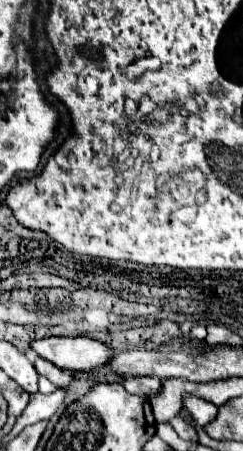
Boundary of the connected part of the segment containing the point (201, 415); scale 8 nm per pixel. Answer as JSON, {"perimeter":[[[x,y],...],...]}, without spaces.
{"perimeter":[[[187,397],[185,399],[185,409],[191,413],[193,421],[199,427],[205,427],[207,423],[211,423],[217,415],[217,407],[213,403],[207,403],[203,399],[195,399],[195,397]]]}

